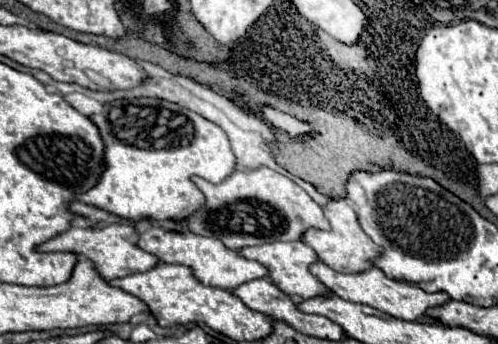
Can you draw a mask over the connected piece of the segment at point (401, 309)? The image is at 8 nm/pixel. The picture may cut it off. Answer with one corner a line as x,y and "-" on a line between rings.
315,262
309,266
309,272
319,278
319,282
323,282
331,292
335,292
339,298
345,298
349,302
357,302
357,304
367,304
379,312
385,312
393,318
399,320
411,320
411,322
427,322
427,324
439,324
437,320
427,316
427,310
439,304
445,304
449,300
447,294
429,294
425,290
421,290
419,286
407,284
407,282
397,282
387,278
385,274
381,274
381,270
377,268
369,268
357,274
341,274
335,272
333,268
329,268
323,262

